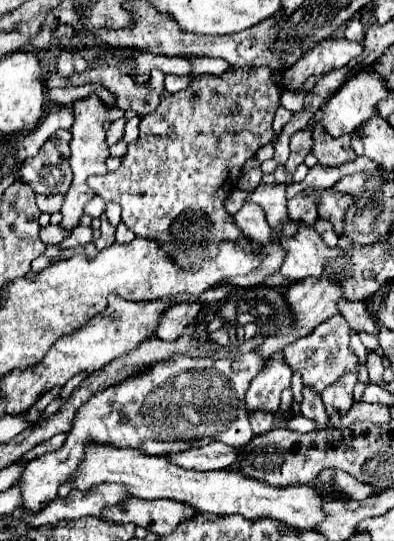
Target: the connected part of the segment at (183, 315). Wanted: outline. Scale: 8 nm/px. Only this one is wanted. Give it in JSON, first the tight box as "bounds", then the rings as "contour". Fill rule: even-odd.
{"bounds":[156,303,202,341],"contour":[[[176,303],[172,305],[164,315],[156,329],[156,335],[164,341],[174,341],[182,335],[182,329],[186,329],[192,319],[202,311],[202,303]]]}

